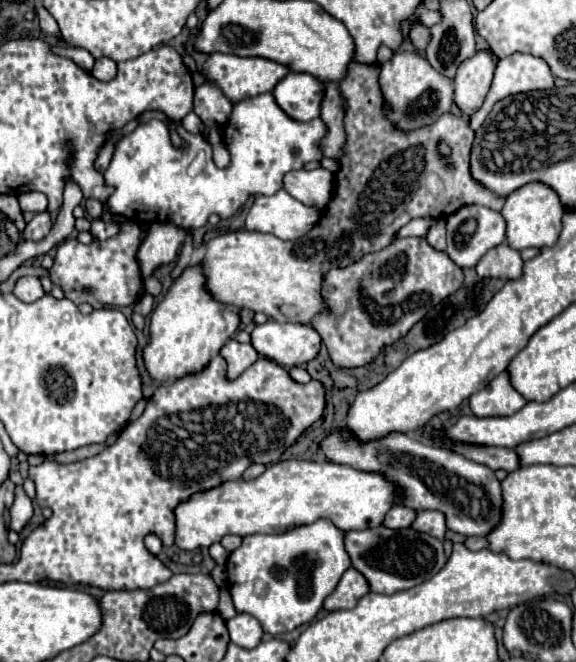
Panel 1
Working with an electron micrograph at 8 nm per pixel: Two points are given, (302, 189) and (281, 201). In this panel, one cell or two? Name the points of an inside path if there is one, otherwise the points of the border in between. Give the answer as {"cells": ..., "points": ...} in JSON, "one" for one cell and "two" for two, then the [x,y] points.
{"cells":"two","points":[[283,189],[287,190],[288,194],[297,198],[300,202],[317,206],[321,209]]}

